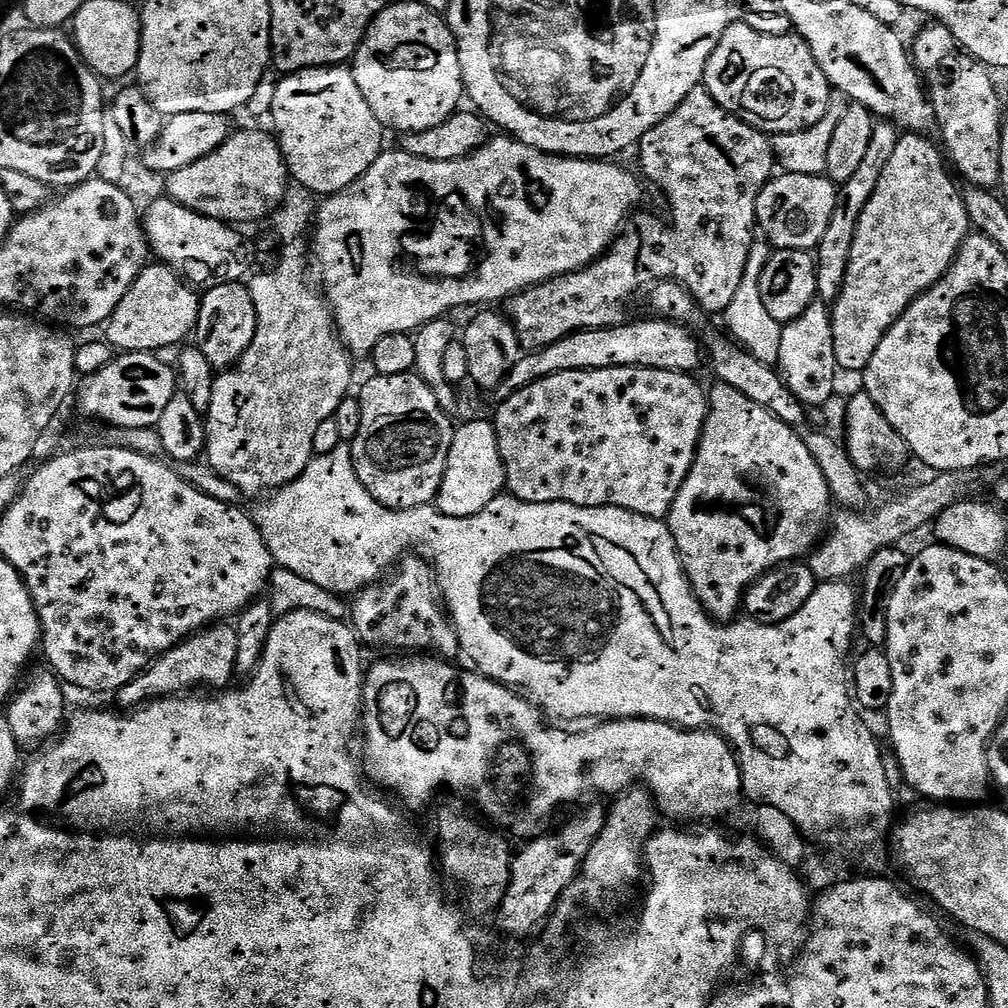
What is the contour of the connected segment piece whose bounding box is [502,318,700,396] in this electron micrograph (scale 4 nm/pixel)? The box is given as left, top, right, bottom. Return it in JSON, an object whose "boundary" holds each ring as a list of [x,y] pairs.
{"boundary":[[[651,318],[652,320],[636,320],[620,324],[616,328],[587,328],[584,332],[575,332],[550,346],[529,351],[521,355],[516,365],[504,379],[502,392],[504,396],[512,396],[518,390],[546,378],[550,374],[558,374],[566,370],[606,370],[607,368],[653,368],[654,370],[674,370],[675,372],[695,373],[700,364],[700,344],[691,332],[691,327],[672,320]]]}

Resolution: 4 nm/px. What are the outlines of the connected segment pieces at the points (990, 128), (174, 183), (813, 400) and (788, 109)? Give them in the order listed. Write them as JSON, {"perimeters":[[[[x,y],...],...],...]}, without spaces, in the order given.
{"perimeters":[[[[935,22],[929,25],[929,28],[924,28],[917,34],[916,45],[911,45],[910,55],[916,71],[923,74],[930,85],[930,99],[936,111],[938,134],[944,138],[943,149],[958,176],[960,171],[959,179],[964,179],[965,185],[995,189],[1000,182],[1002,166],[1002,125],[1000,96],[996,93],[995,82],[992,81],[993,73],[962,50],[960,43],[946,26]]],[[[248,128],[245,132],[233,131],[214,154],[206,154],[206,158],[194,162],[194,166],[167,173],[166,180],[167,199],[225,224],[244,226],[240,224],[269,219],[287,194],[290,173],[275,135],[271,131]]],[[[814,302],[798,318],[782,327],[782,347],[778,349],[778,371],[786,386],[801,404],[824,404],[836,392],[836,355],[834,354],[834,330],[829,305]]],[[[743,22],[729,23],[722,42],[716,47],[712,61],[706,66],[702,84],[712,95],[714,102],[721,104],[731,116],[736,116],[751,128],[757,128],[773,137],[791,132],[804,132],[808,128],[816,127],[827,113],[834,91],[826,74],[822,74],[822,66],[818,66],[810,46],[803,38],[795,34],[761,34]]]]}

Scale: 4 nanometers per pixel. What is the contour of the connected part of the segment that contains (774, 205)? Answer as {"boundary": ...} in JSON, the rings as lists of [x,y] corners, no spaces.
{"boundary":[[[784,172],[773,175],[768,185],[756,199],[756,223],[763,239],[773,249],[803,248],[815,250],[820,247],[822,234],[830,226],[830,217],[834,214],[838,188],[824,174],[794,174]]]}

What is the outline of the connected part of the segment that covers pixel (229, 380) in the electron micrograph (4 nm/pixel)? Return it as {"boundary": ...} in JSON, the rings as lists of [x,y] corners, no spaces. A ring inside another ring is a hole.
{"boundary":[[[288,256],[273,272],[264,272],[261,276],[253,275],[250,280],[254,306],[256,307],[256,317],[258,326],[254,334],[254,342],[246,350],[246,354],[241,358],[235,368],[217,375],[214,394],[210,398],[210,406],[206,413],[204,429],[206,430],[206,463],[216,475],[232,484],[237,493],[248,496],[256,496],[263,488],[275,490],[283,488],[285,484],[294,482],[306,470],[306,466],[312,461],[314,455],[314,433],[318,431],[318,426],[322,422],[333,419],[338,410],[339,403],[350,396],[348,387],[352,384],[352,363],[353,357],[349,355],[336,330],[336,321],[332,319],[332,310],[328,306],[328,301],[324,299],[321,289],[316,288],[308,281],[308,272],[304,269],[304,260],[300,256]]]}

